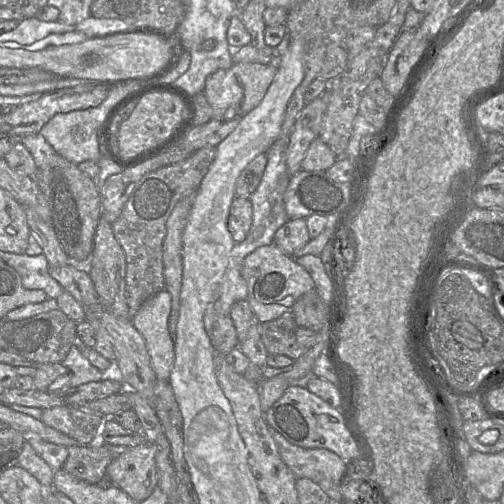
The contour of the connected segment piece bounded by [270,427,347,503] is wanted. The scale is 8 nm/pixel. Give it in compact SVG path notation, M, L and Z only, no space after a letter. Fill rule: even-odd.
M270 427L281 459L297 479L307 478L318 484L329 499L344 502L341 482L347 463L334 452L324 448L302 448L291 444Z

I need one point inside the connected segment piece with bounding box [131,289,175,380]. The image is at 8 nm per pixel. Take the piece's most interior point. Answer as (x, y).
(151, 319)

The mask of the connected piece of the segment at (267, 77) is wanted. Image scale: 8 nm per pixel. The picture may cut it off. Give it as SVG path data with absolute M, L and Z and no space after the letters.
M233 63L229 69L222 69L209 75L204 94L212 108L212 118L221 121L243 117L253 110L265 96L277 72L277 63Z

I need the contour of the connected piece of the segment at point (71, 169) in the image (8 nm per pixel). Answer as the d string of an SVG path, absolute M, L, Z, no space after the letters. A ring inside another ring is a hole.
M57 153L47 159L34 178L47 199L51 223L62 249L75 265L87 264L101 217L101 197L96 180Z

